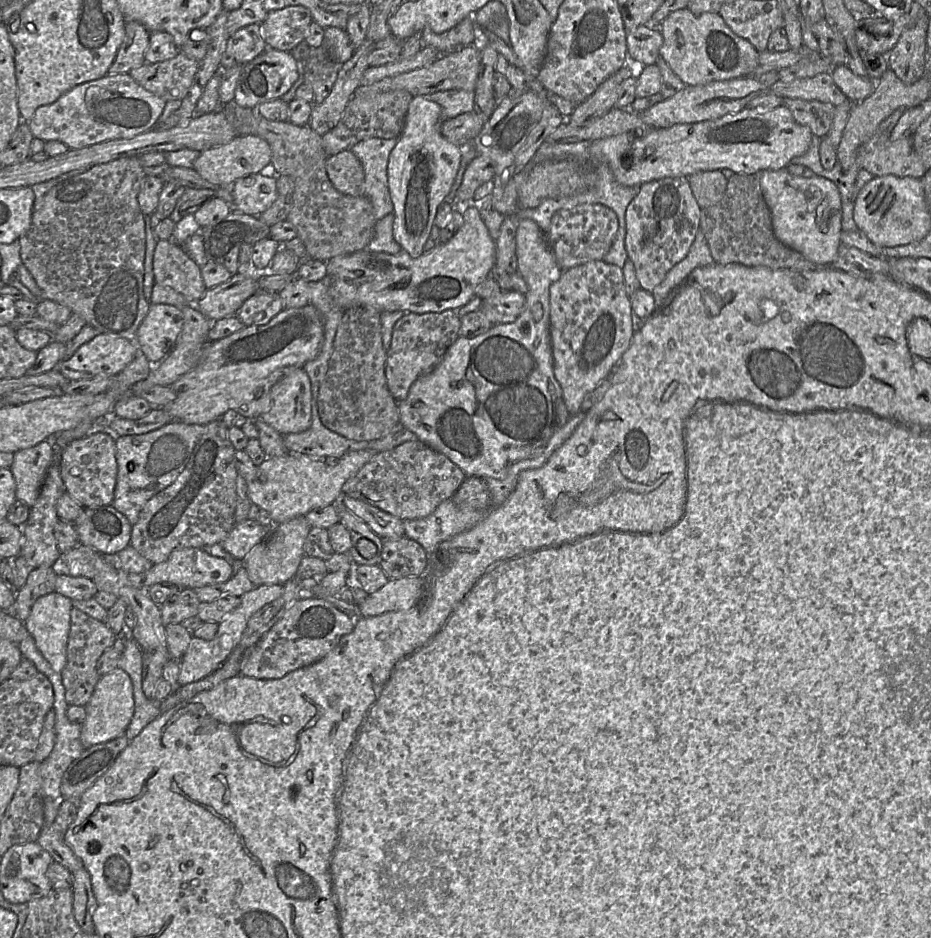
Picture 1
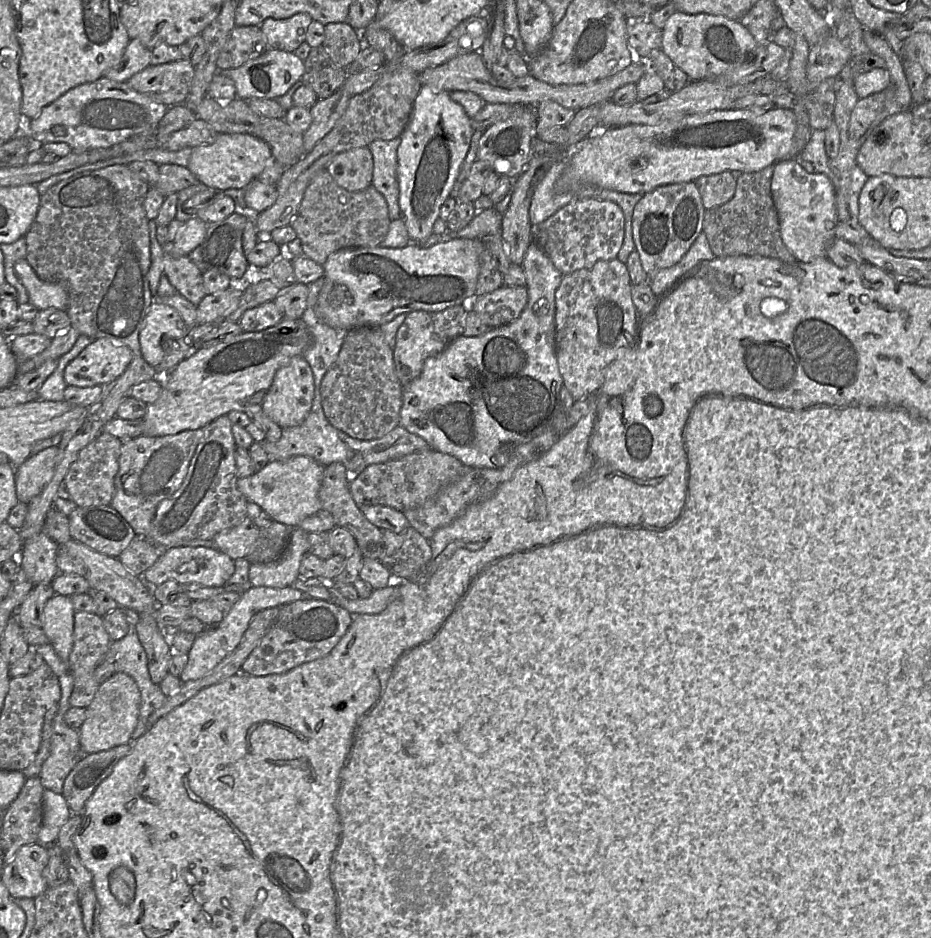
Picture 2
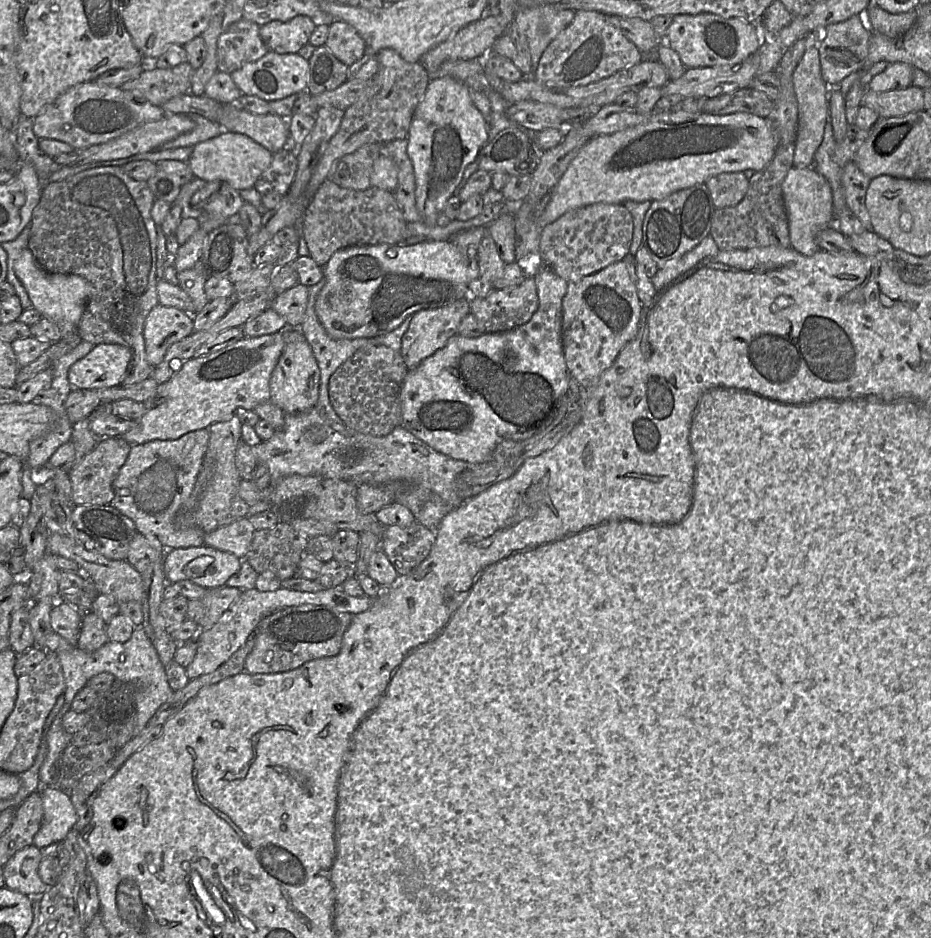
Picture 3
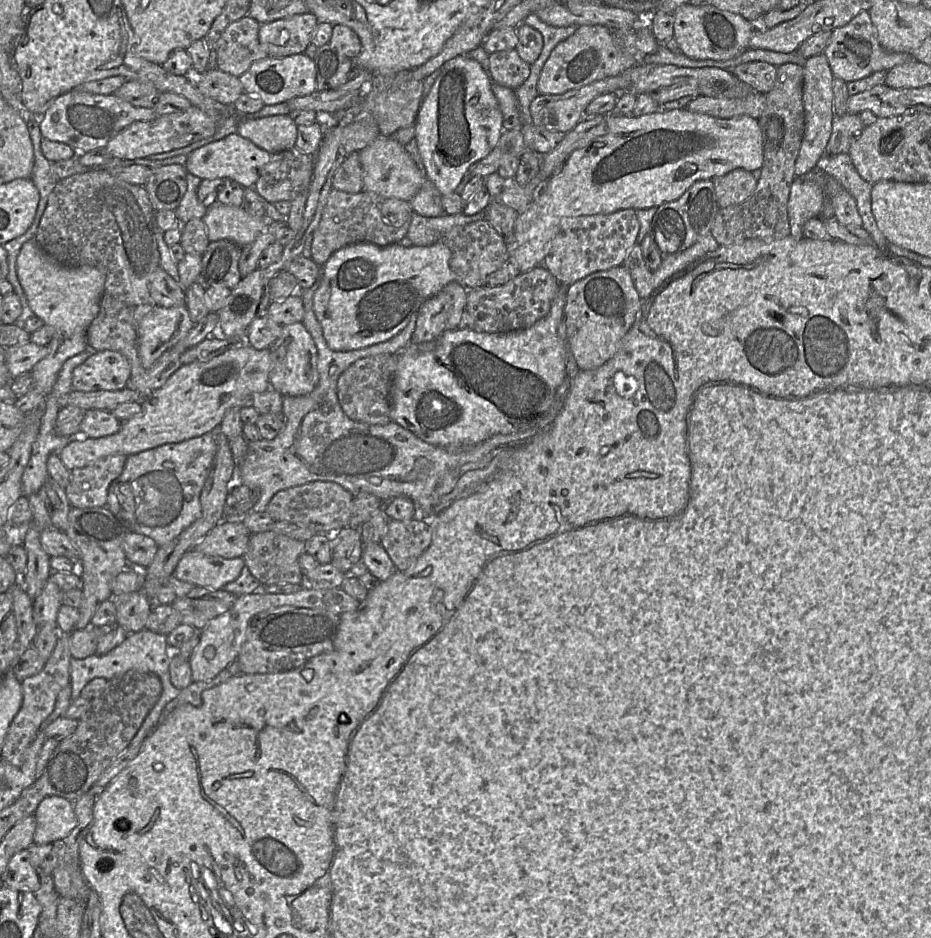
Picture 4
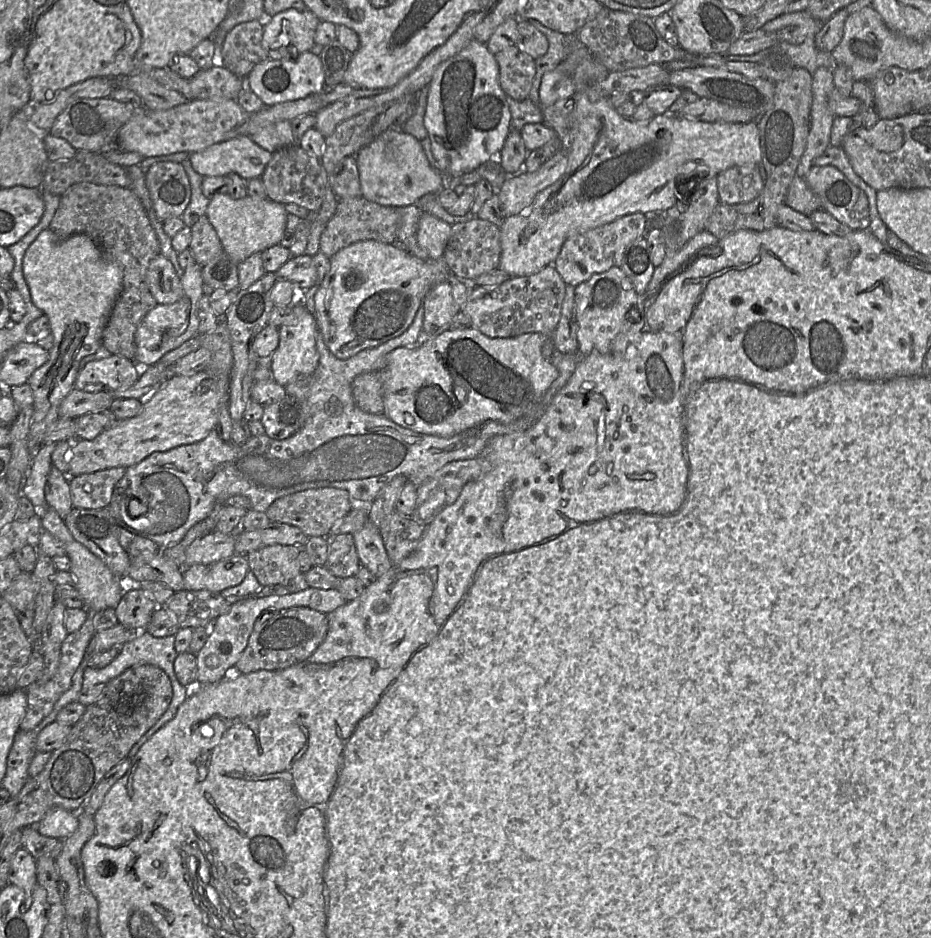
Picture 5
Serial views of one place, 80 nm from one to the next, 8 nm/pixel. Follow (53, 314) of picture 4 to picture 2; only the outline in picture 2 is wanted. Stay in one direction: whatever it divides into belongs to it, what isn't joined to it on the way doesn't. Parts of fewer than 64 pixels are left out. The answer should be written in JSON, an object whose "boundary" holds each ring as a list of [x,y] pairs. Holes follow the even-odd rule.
{"boundary":[[[26,258],[17,261],[15,272],[28,291],[29,302],[39,310],[51,307],[67,309],[69,293],[64,284],[41,280]]]}

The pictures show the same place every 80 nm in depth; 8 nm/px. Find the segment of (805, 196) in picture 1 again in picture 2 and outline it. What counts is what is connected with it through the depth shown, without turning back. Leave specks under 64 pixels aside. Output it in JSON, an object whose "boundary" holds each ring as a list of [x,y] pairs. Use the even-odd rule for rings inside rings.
{"boundary":[[[795,159],[774,164],[771,196],[778,213],[780,236],[784,245],[800,262],[826,257],[838,224],[835,190],[830,179],[820,173],[808,173]]]}

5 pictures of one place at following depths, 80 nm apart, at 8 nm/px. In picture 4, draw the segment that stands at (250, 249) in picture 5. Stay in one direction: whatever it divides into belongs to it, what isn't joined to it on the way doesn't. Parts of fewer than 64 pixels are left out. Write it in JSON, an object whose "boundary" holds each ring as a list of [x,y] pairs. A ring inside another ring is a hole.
{"boundary":[[[218,201],[208,206],[202,220],[210,242],[225,239],[240,247],[252,243],[270,223],[266,217],[249,214],[242,206],[235,207]]]}

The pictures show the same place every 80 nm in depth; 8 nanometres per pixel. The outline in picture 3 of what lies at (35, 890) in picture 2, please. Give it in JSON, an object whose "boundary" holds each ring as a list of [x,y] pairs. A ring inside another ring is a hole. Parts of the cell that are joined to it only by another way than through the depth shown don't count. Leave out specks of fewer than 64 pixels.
{"boundary":[[[35,845],[16,852],[3,867],[4,886],[39,900],[50,888],[39,876],[41,857]]]}

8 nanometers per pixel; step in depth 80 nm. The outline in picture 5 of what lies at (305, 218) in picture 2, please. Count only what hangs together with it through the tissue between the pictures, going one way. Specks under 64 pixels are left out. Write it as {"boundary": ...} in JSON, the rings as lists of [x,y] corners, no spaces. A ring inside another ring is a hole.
{"boundary":[[[363,196],[339,199],[334,215],[321,234],[319,250],[331,258],[342,248],[358,241],[375,240],[392,244],[397,239],[400,226],[401,216],[395,207],[383,206]]]}

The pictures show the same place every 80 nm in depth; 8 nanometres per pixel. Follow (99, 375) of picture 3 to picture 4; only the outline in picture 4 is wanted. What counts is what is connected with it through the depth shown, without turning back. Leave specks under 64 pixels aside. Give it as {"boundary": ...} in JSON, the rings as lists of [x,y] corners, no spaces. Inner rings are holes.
{"boundary":[[[102,350],[87,358],[72,373],[76,391],[116,391],[125,388],[131,377],[127,358],[117,351]]]}

